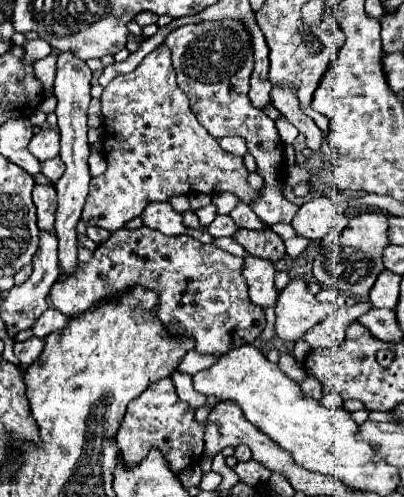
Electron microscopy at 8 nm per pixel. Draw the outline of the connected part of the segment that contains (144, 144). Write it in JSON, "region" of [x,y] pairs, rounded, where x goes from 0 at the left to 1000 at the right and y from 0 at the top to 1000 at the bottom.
{"region":[[[408,91],[389,95],[379,107],[369,107],[334,143],[314,147],[314,151],[300,151],[295,159],[275,163],[260,179],[255,179],[255,191],[250,191],[250,227],[260,235],[255,243],[255,260],[260,260],[260,272],[255,272],[255,292],[260,292],[260,320],[265,320],[265,344],[235,360],[225,360],[225,372],[220,372],[220,392],[215,392],[215,404],[210,404],[210,416],[205,416],[205,433],[200,441],[215,449],[215,453],[230,453],[230,457],[250,457],[250,461],[265,461],[265,465],[290,465],[300,461],[314,445],[324,445],[329,437],[344,437],[354,416],[369,408],[369,404],[413,404],[423,392],[463,392],[463,388],[547,388],[547,384],[567,384],[577,392],[587,392],[597,404],[606,408],[621,408],[636,392],[636,384],[626,384],[616,372],[611,372],[611,352],[616,344],[606,340],[601,332],[601,320],[597,316],[582,316],[562,304],[547,304],[537,284],[512,268],[507,256],[498,256],[498,247],[488,243],[488,235],[473,227],[468,219],[468,199],[463,191],[453,191],[453,183],[443,183],[438,167],[433,167],[433,139],[423,131],[423,107],[413,103]]]}

